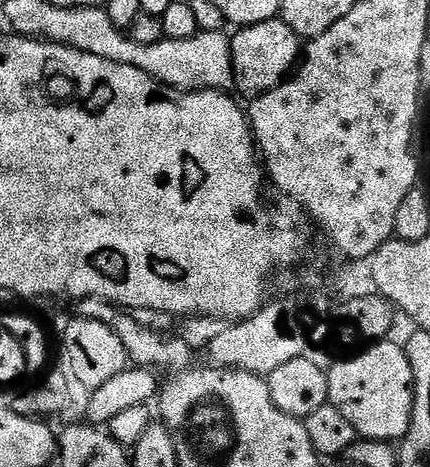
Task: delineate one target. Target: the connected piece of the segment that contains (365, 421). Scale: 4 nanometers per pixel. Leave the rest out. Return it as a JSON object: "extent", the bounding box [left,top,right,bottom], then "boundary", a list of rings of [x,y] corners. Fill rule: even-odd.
{"extent":[326,339,414,443],"boundary":[[[383,339],[369,347],[363,348],[355,357],[350,357],[347,361],[338,361],[334,366],[329,366],[326,378],[328,379],[328,395],[330,396],[329,404],[336,407],[336,411],[340,411],[340,415],[344,415],[344,419],[348,419],[348,423],[352,423],[355,434],[359,438],[367,441],[387,441],[391,443],[398,443],[402,440],[405,434],[410,430],[410,424],[414,418],[414,376],[412,375],[412,367],[410,360],[406,354],[405,348],[401,344],[393,345],[393,340]]]}

